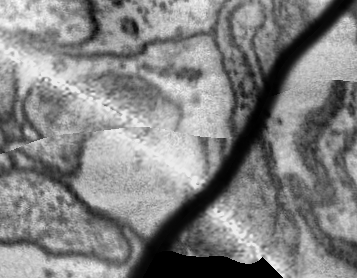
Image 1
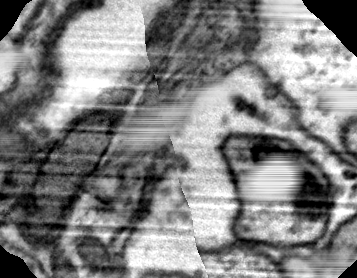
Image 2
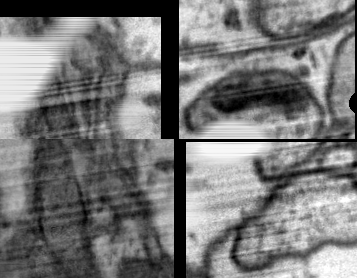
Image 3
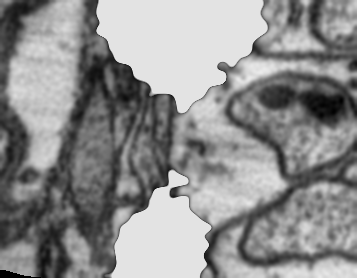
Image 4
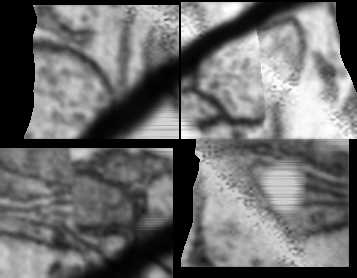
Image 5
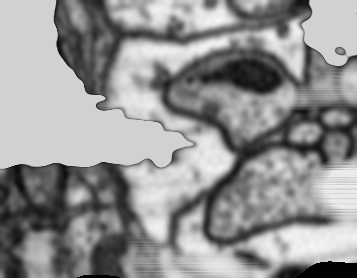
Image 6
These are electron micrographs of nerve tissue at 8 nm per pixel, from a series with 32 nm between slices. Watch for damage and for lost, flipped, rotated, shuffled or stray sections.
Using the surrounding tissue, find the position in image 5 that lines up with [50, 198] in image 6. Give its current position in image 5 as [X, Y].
[115, 212]

